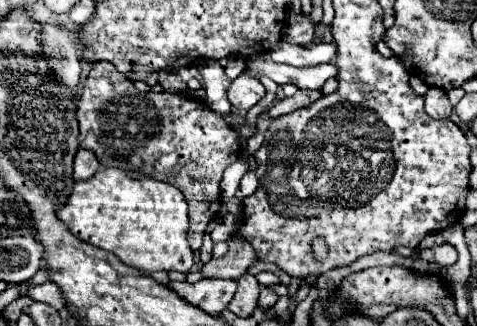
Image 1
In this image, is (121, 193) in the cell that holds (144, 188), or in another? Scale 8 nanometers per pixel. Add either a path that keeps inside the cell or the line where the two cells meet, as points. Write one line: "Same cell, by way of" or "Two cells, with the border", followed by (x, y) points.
Same cell, by way of (134, 194)

